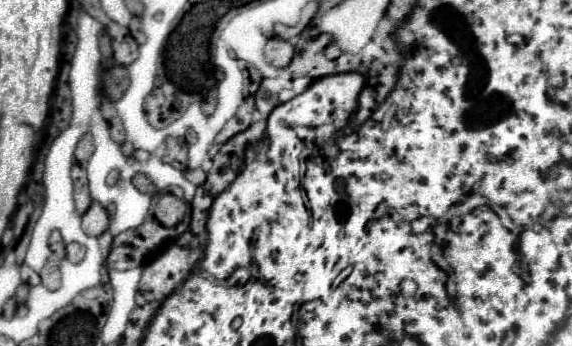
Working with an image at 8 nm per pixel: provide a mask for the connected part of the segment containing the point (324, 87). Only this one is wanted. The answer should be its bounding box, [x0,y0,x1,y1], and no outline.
[311,73,363,131]

